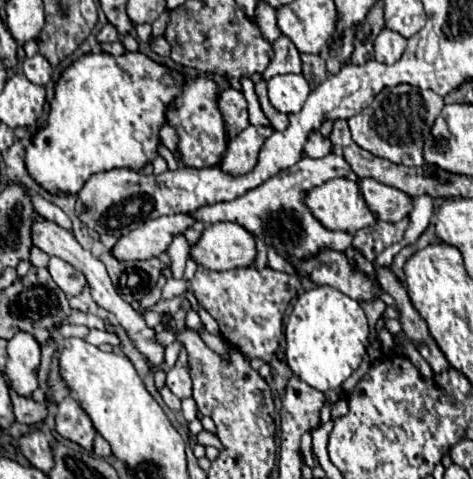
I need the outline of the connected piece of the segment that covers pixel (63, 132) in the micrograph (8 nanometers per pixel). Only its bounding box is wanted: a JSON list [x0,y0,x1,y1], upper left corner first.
[25,52,183,194]

